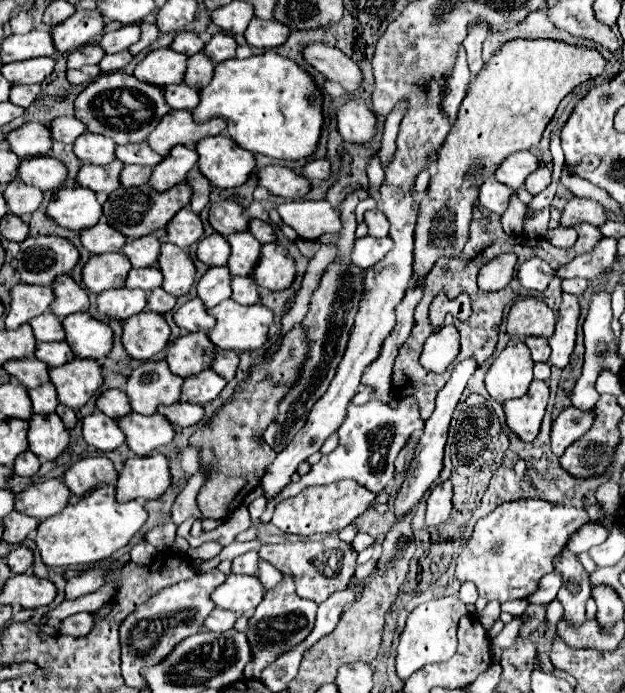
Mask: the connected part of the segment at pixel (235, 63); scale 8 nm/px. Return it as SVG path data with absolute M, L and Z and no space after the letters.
M268 50L264 54L246 58L246 60L232 58L232 60L220 62L214 70L212 82L200 90L200 104L192 114L196 122L224 118L228 122L230 138L254 154L266 154L278 160L308 160L316 152L320 132L324 126L322 102L324 102L324 96L316 80L304 68L300 68L290 58L284 58L274 50Z

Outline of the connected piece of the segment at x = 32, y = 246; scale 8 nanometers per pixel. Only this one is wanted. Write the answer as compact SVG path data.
M28 236L20 244L18 272L24 284L52 286L56 276L70 274L80 254L66 238L60 236Z

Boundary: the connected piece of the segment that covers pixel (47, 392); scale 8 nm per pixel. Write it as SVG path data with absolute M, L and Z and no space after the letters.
M44 384L36 390L30 390L30 400L32 400L32 408L36 414L52 414L56 412L56 406L60 404L56 398L56 388L52 384Z

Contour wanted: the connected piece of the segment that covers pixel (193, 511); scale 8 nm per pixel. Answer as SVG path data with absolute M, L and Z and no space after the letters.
M198 472L188 480L186 488L178 494L178 498L176 498L174 506L172 506L172 522L176 526L181 525L188 518L198 517L199 520L201 519L202 514L198 506L196 506L196 494L198 494L202 484L204 484L204 478Z

